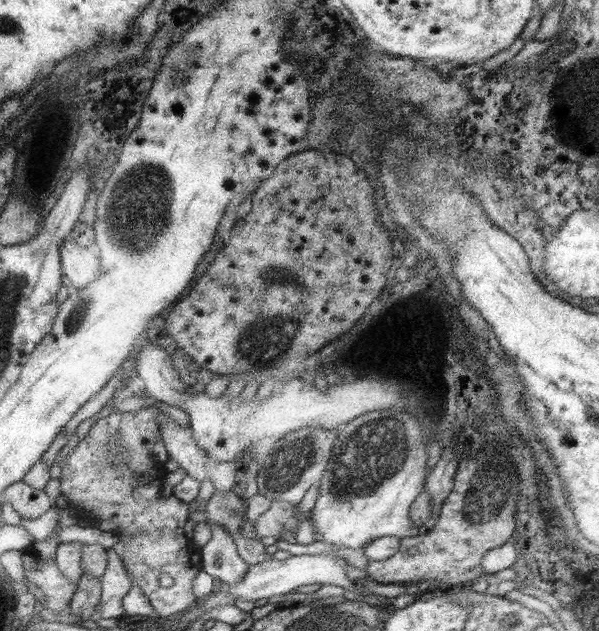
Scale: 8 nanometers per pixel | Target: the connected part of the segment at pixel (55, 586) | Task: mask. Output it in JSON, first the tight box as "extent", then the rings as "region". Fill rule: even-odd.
{"extent":[23,551,76,613],"region":[[[35,551],[34,555],[37,565],[35,569],[23,569],[25,580],[41,589],[49,611],[53,613],[66,611],[65,605],[72,599],[76,586],[65,579],[65,575],[59,571],[53,560],[41,560]]]}

